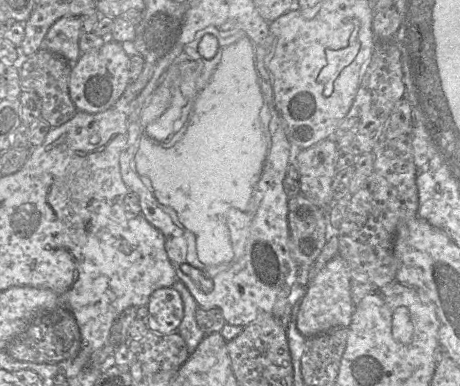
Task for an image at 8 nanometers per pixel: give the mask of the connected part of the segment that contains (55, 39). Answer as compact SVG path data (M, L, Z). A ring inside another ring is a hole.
M62 17L50 27L43 47L62 56L72 66L82 54L79 46L80 33L80 17Z

